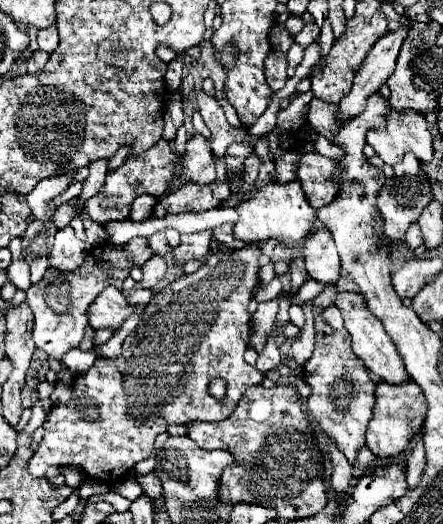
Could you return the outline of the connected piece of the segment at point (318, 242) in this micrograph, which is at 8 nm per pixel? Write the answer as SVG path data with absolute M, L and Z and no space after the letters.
M318 227L304 243L304 261L306 271L312 279L326 287L336 287L342 273L340 273L340 257L336 253L334 239L328 229Z

